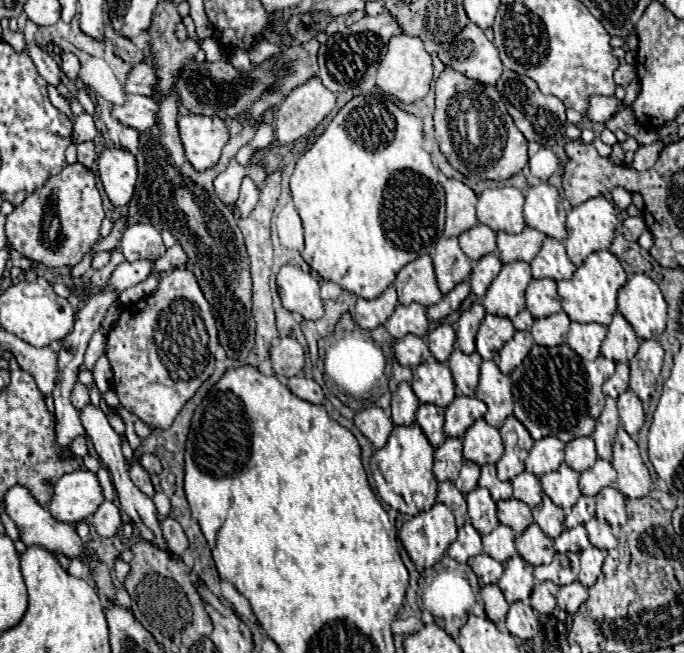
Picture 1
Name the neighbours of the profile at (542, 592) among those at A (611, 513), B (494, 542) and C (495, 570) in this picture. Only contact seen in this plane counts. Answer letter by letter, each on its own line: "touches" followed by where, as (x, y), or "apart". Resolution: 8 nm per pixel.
A: apart
B: apart
C: apart

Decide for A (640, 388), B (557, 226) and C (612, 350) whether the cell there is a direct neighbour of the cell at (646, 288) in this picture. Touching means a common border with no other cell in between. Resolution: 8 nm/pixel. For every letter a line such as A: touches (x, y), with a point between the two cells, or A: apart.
A: touches (649, 339)
B: apart
C: touches (629, 324)

